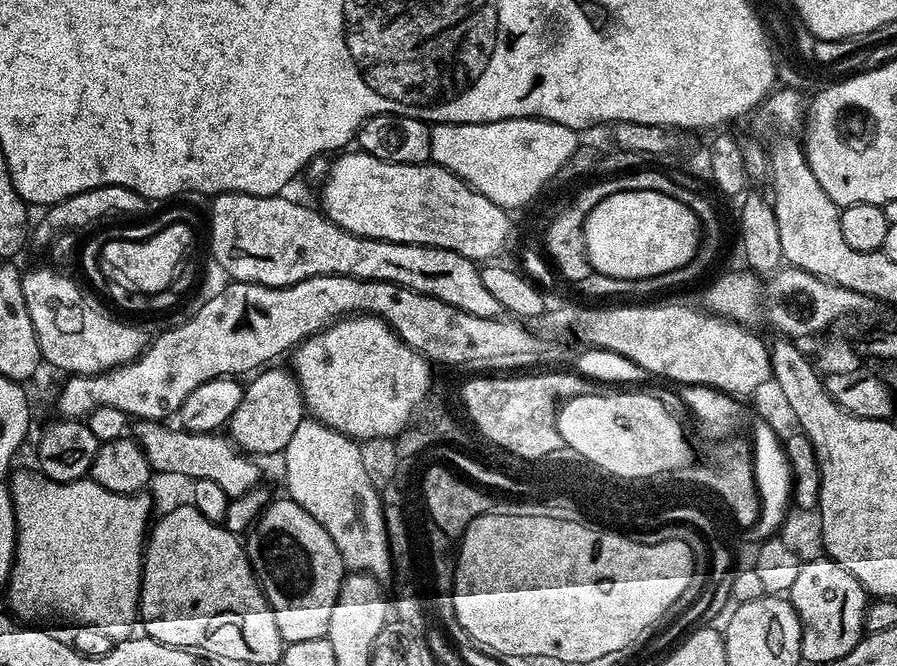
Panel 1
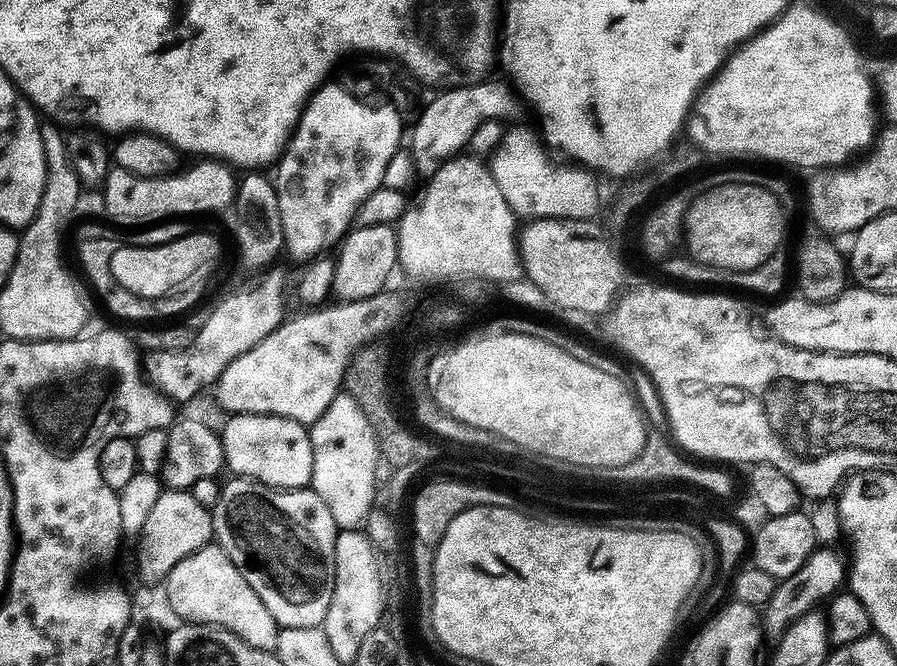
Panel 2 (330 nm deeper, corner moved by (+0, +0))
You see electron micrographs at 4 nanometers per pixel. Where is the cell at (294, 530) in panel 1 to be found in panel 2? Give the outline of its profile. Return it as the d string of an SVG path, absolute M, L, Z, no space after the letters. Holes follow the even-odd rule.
M236 476L220 490L216 507L211 509L215 543L238 566L242 578L250 582L254 594L262 598L262 606L270 610L280 628L320 626L326 618L330 598L334 594L336 533L334 514L322 498L307 488L272 488L247 476Z

